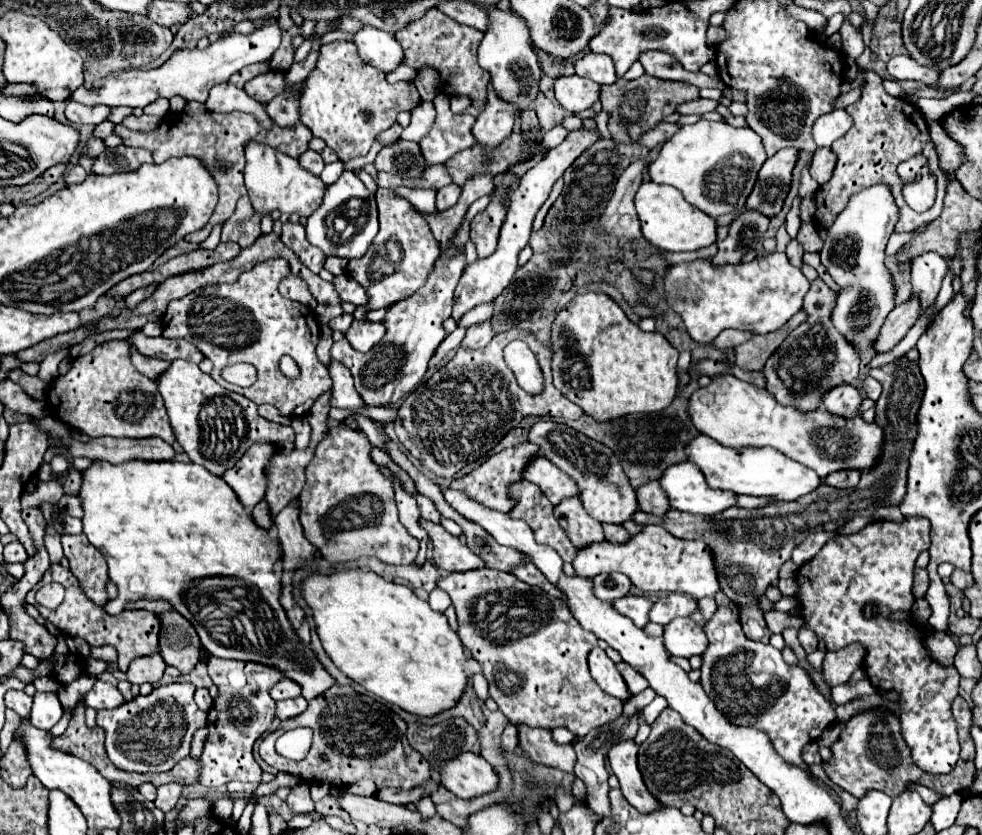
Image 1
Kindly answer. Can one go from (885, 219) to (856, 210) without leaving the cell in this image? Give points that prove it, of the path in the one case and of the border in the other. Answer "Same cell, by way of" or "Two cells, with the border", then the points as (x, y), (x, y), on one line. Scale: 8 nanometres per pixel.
Same cell, by way of (871, 212)

